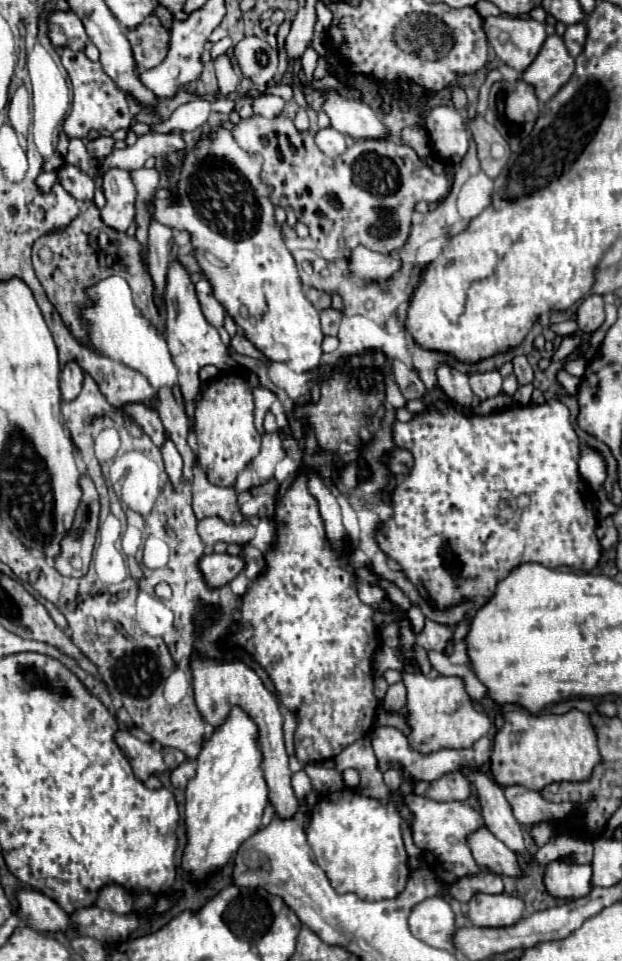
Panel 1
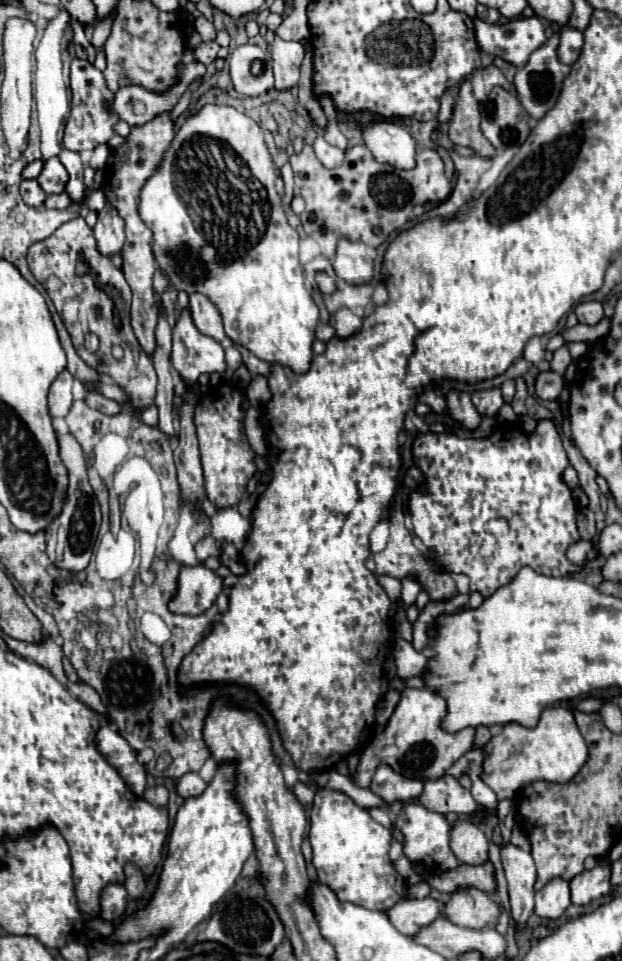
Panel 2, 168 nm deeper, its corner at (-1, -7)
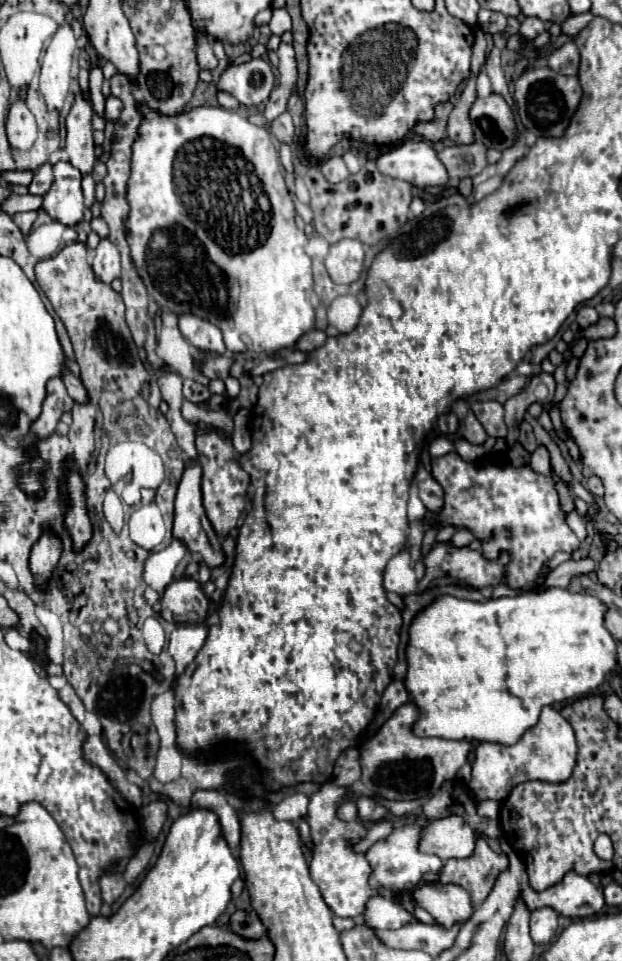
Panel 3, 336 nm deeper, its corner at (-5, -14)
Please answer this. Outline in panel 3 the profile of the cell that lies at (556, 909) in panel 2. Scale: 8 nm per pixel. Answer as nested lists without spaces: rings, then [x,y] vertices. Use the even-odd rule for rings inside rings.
[[[542,907],[532,911],[530,931],[534,943],[548,943],[558,929],[558,913],[552,907]]]

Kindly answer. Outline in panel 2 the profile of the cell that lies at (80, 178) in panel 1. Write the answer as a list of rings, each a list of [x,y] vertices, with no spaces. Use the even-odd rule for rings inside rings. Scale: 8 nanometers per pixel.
[[[54,156],[54,158],[44,160],[44,168],[42,168],[40,176],[36,178],[36,182],[40,184],[40,188],[46,194],[60,194],[60,192],[64,192],[64,186],[68,182],[68,172],[62,166],[62,162]]]

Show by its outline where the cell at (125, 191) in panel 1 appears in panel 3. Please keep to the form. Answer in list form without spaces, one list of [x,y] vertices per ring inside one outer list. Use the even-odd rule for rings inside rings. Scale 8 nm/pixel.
[[[102,239],[94,249],[92,269],[104,283],[112,283],[116,277],[120,277],[120,251],[110,239]]]

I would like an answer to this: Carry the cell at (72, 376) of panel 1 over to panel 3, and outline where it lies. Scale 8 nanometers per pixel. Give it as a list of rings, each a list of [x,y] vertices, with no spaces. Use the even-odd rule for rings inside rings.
[[[52,379],[52,383],[48,383],[48,395],[44,399],[42,405],[42,413],[40,419],[36,419],[36,423],[32,423],[32,433],[36,433],[40,439],[46,439],[54,433],[60,417],[64,411],[72,411],[74,401],[70,399],[66,385],[62,379]]]

